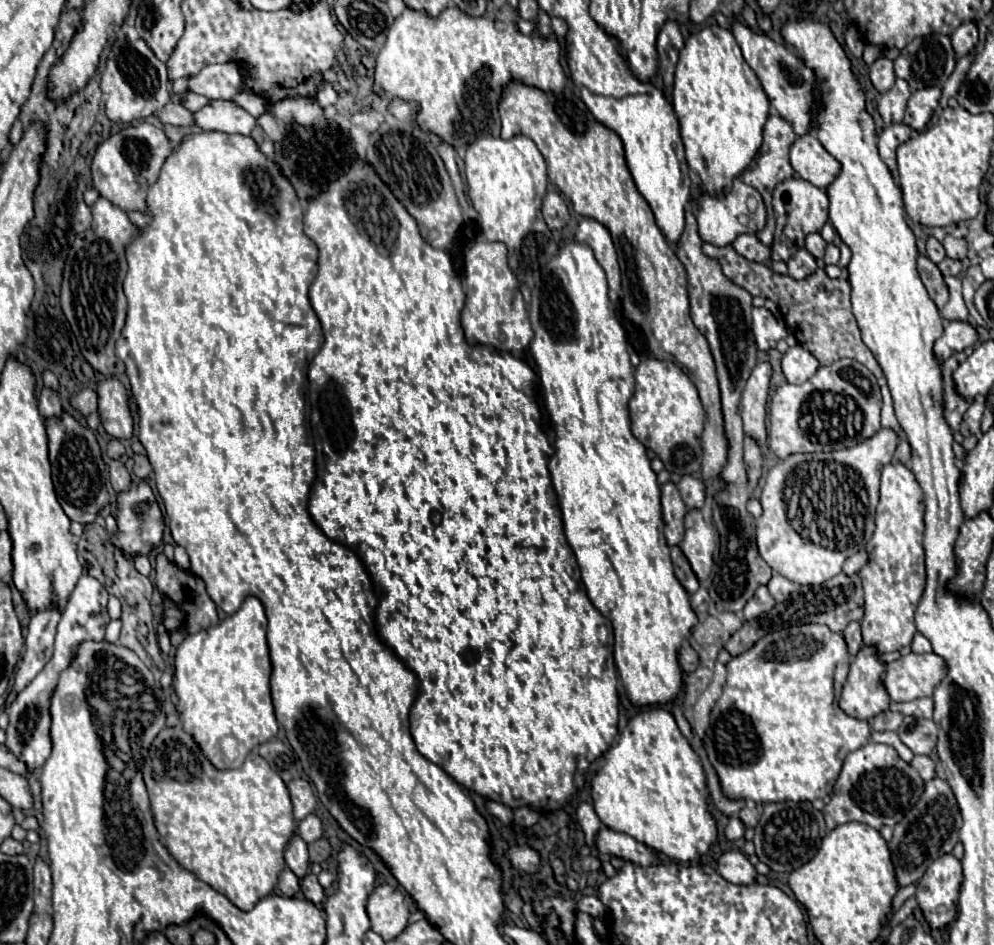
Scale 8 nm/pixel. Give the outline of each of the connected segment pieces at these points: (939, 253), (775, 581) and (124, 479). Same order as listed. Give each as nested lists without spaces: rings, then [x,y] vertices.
[[[929,238],[927,240],[927,258],[935,264],[939,264],[943,258],[945,258],[945,250],[941,246],[941,242],[937,242],[935,238]]]
[[[773,572],[773,578],[769,580],[769,584],[767,584],[767,588],[769,588],[769,592],[771,592],[771,596],[777,600],[777,602],[783,602],[785,598],[789,598],[789,594],[791,594],[791,590],[795,588],[795,584],[791,582],[791,580],[787,580],[787,578],[783,578],[781,574],[777,574],[777,572]]]
[[[111,460],[111,462],[108,463],[108,470],[111,486],[113,486],[115,492],[123,492],[123,490],[129,488],[131,476],[129,476],[129,472],[127,472],[127,468],[123,466],[121,460]]]

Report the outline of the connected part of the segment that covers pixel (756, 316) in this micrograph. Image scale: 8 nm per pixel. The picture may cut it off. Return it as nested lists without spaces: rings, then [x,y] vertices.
[[[753,308],[753,334],[757,348],[767,352],[775,348],[779,340],[787,338],[789,332],[775,320],[775,316],[767,308]]]

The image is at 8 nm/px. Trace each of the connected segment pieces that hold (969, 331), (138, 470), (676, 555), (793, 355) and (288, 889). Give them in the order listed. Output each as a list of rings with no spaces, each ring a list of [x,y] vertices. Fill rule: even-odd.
[[[955,320],[955,322],[949,322],[943,336],[935,342],[933,350],[935,350],[935,358],[943,364],[949,356],[965,350],[967,346],[975,346],[975,344],[977,344],[975,328],[967,322]]]
[[[133,454],[131,458],[133,458],[133,462],[135,462],[133,472],[135,472],[139,478],[147,478],[147,476],[151,474],[151,464],[149,464],[147,456],[143,456],[143,454]]]
[[[673,546],[673,548],[671,548],[671,558],[673,558],[673,562],[675,562],[675,576],[677,576],[677,580],[681,582],[681,586],[683,586],[689,594],[693,594],[693,592],[699,588],[699,580],[697,580],[697,576],[693,574],[691,566],[685,564],[687,558],[683,556],[683,552],[681,552],[679,546]]]
[[[793,346],[783,354],[781,366],[783,366],[783,374],[789,384],[801,384],[817,372],[819,362],[803,346]]]
[[[285,866],[285,868],[279,872],[277,888],[279,888],[281,894],[285,894],[285,896],[295,896],[295,894],[299,892],[299,878]]]

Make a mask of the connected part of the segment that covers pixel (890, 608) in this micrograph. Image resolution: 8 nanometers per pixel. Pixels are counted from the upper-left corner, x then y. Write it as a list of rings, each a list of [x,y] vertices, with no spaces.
[[[891,462],[885,466],[881,472],[881,498],[877,504],[877,514],[875,514],[875,532],[867,542],[867,564],[857,572],[857,576],[863,582],[863,598],[865,598],[865,616],[861,620],[861,634],[863,634],[863,644],[871,646],[877,650],[877,654],[901,650],[903,646],[909,646],[913,640],[913,634],[917,632],[913,614],[915,608],[923,596],[925,590],[925,550],[923,550],[923,532],[925,532],[925,522],[923,522],[925,506],[923,506],[923,492],[921,486],[917,484],[913,472],[905,468],[901,462]]]

